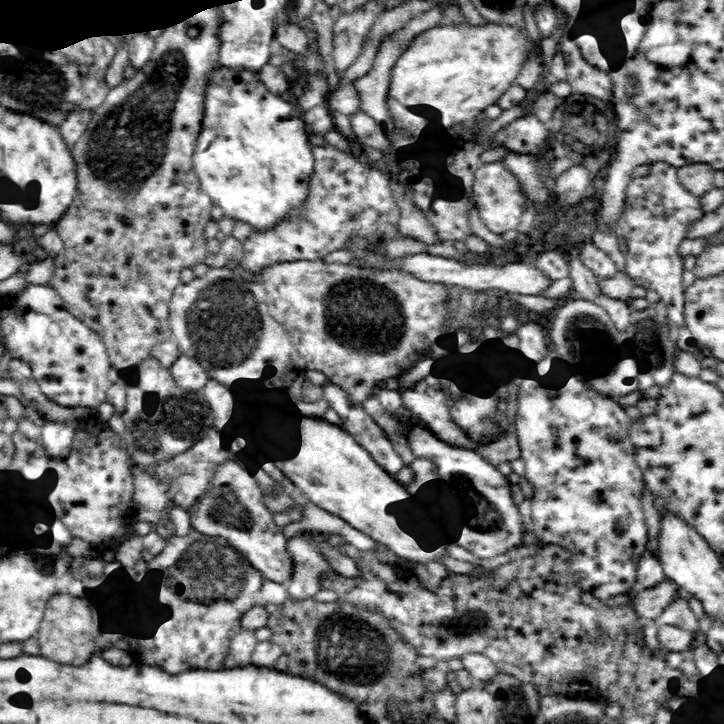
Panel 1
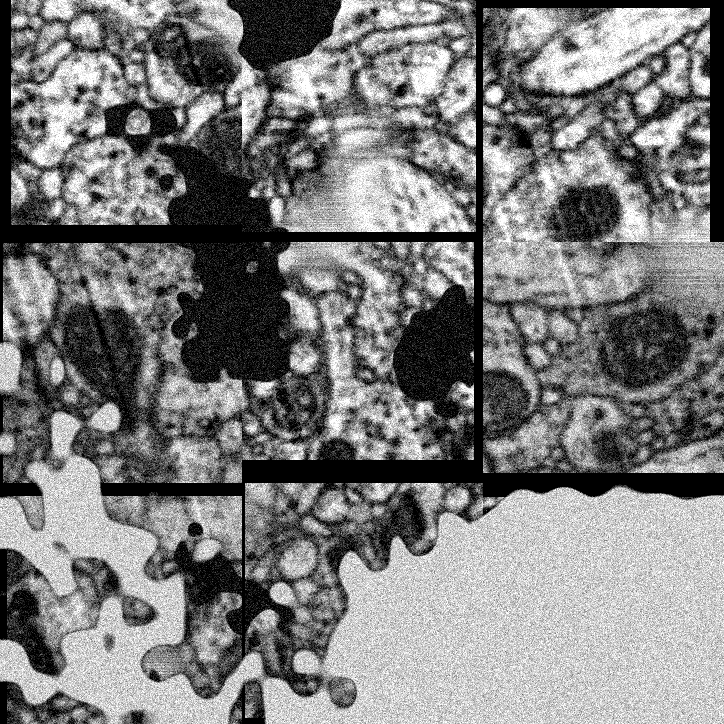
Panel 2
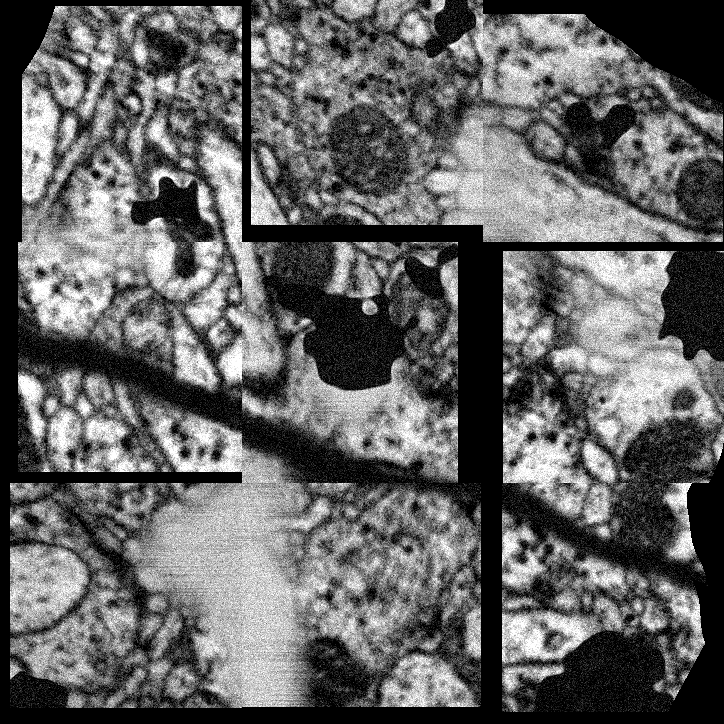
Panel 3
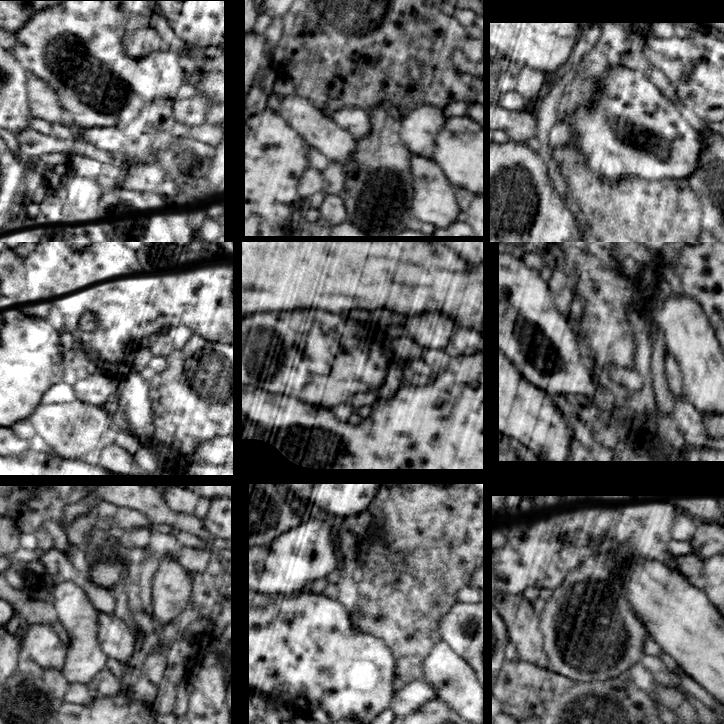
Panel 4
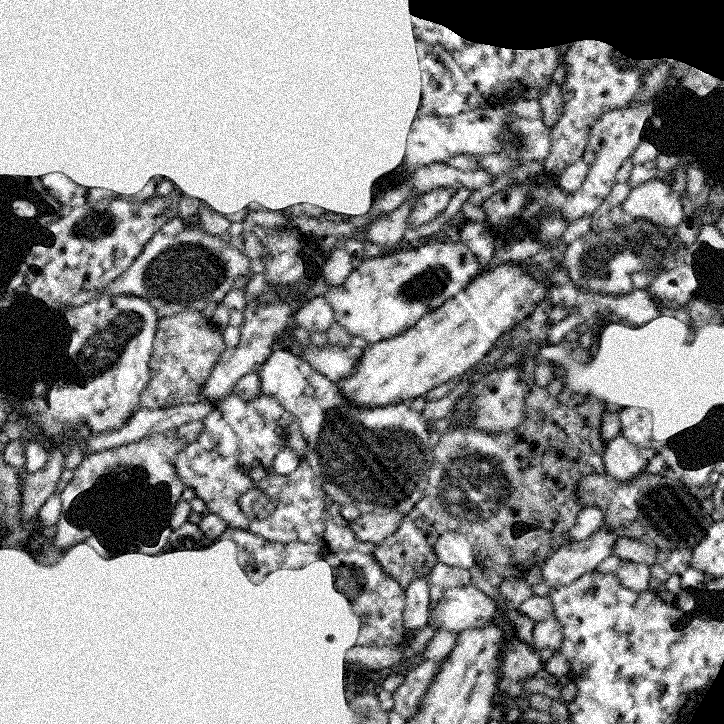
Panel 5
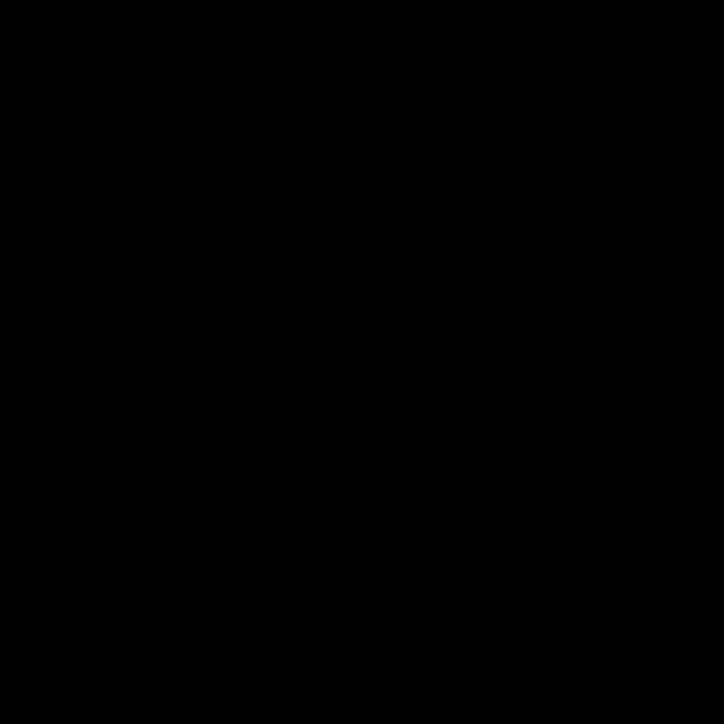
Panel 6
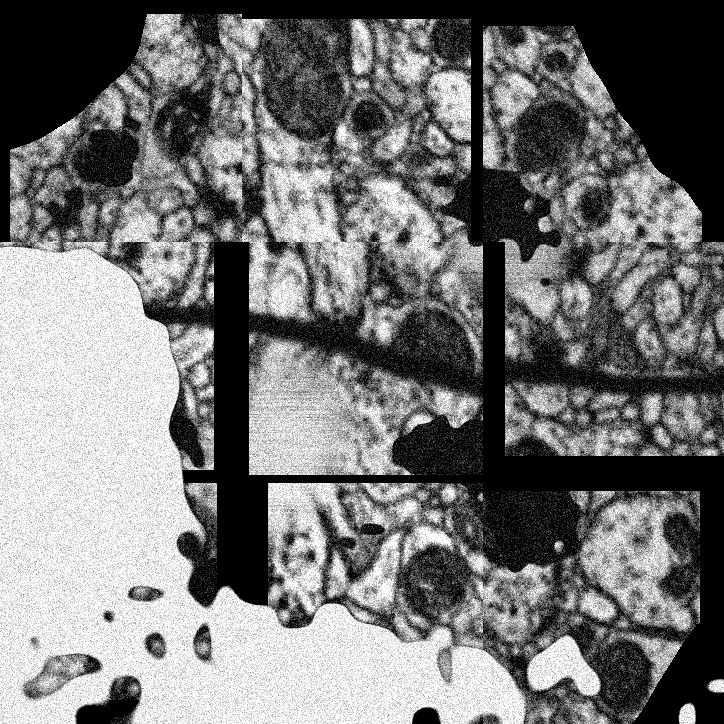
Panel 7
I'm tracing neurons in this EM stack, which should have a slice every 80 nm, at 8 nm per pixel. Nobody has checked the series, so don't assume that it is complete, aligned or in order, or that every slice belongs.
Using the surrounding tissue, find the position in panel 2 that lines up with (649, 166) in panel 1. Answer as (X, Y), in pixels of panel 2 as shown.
(367, 376)

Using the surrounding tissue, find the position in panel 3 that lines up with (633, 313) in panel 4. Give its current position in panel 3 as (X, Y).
(73, 222)

